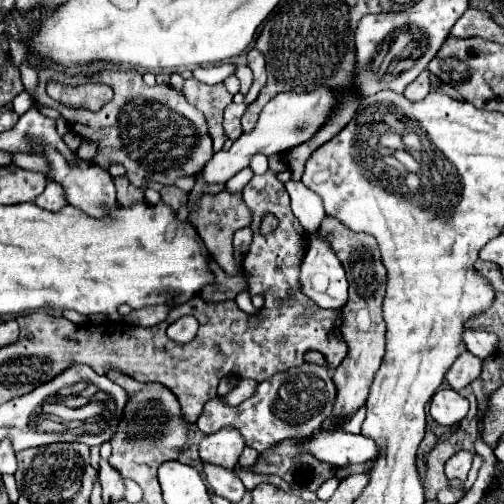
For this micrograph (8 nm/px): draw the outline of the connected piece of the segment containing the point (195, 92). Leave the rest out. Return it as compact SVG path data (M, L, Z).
M194 77L184 81L182 93L190 101L190 105L194 105L206 117L208 133L214 143L214 151L220 151L224 141L228 139L222 129L222 115L224 115L224 109L232 103L232 95L226 91L224 83L204 85L196 81Z

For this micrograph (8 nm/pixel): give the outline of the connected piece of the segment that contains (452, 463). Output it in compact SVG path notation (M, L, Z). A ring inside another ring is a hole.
M458 451L452 459L448 459L446 463L446 477L450 481L458 479L458 481L466 481L468 471L472 465L472 455L468 451Z

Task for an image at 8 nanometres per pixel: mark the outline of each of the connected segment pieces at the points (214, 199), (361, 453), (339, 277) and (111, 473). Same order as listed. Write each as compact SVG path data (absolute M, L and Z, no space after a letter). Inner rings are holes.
M220 191L216 195L202 195L196 199L196 205L192 207L190 211L190 217L192 225L196 227L198 235L202 237L206 249L210 251L210 255L216 259L216 263L228 273L228 275L240 275L236 263L234 263L234 255L232 255L232 235L236 229L242 229L246 225L252 223L252 213L250 209L246 207L244 199L242 199L242 193L230 193L230 191Z
M346 431L318 433L314 439L302 443L302 449L312 453L316 459L334 467L348 467L352 463L368 463L380 455L378 445L364 437Z
M318 233L310 235L308 255L300 269L300 287L322 309L342 309L348 301L344 267Z
M108 463L100 467L100 483L102 483L102 499L104 503L114 503L124 497L124 479L116 473Z

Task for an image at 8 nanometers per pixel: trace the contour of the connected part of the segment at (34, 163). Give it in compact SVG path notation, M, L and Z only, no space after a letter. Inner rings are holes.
M14 153L12 154L13 164L22 169L30 169L30 171L42 171L46 173L48 171L48 165L46 165L46 159L44 157L38 157L36 154L30 153Z

